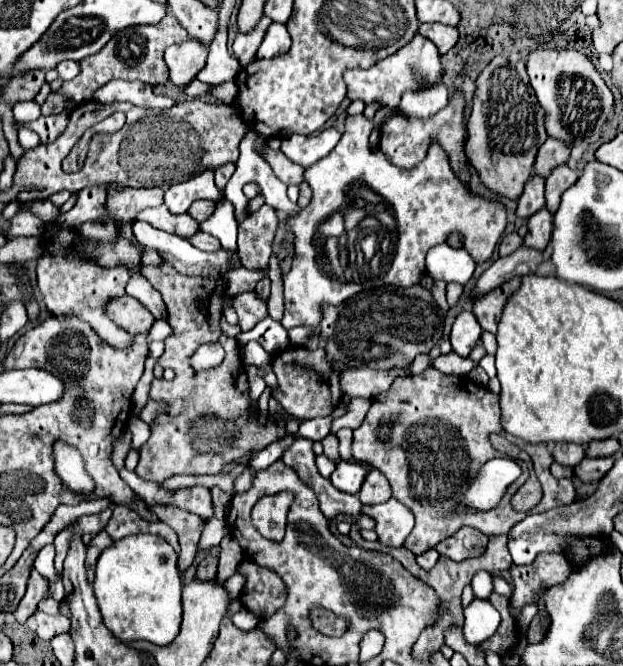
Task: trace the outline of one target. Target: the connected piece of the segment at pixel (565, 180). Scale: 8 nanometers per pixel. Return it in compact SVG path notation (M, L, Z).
M566 164L552 170L552 174L546 178L546 208L552 210L552 214L558 210L560 196L564 190L568 190L578 180L578 172L570 170Z

